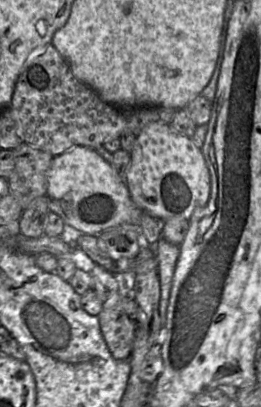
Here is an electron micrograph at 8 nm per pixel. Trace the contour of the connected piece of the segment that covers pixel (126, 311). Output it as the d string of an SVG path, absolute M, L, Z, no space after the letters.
M113 294L99 313L102 335L112 356L127 360L135 337L137 302L134 299Z

